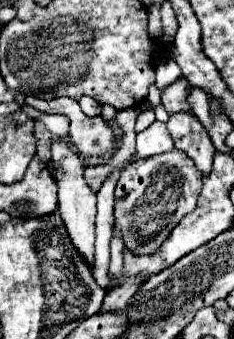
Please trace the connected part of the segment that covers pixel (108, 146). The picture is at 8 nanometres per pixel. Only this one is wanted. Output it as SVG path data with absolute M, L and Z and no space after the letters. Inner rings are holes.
M26 97L26 103L44 113L58 113L58 115L68 117L70 121L68 141L80 155L104 157L108 153L114 153L116 135L112 127L100 115L98 117L84 115L80 105L74 99L70 97L58 97L58 99Z

